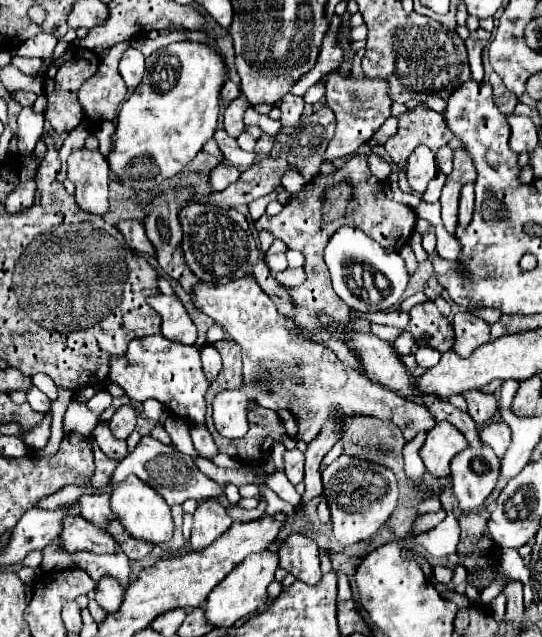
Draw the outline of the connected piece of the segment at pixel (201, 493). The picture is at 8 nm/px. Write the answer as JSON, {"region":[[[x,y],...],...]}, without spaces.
{"region":[[[142,437],[138,447],[128,453],[118,469],[114,471],[114,479],[112,479],[112,487],[116,483],[120,483],[122,479],[126,479],[128,475],[136,475],[140,477],[144,483],[148,483],[152,489],[156,489],[164,499],[166,503],[172,507],[172,505],[182,505],[186,499],[194,499],[194,501],[204,501],[208,497],[220,497],[224,491],[222,491],[222,485],[218,485],[216,481],[212,481],[210,477],[206,477],[194,463],[192,457],[180,453],[178,449],[174,449],[172,445],[164,445],[160,443],[158,439],[154,437]]]}

